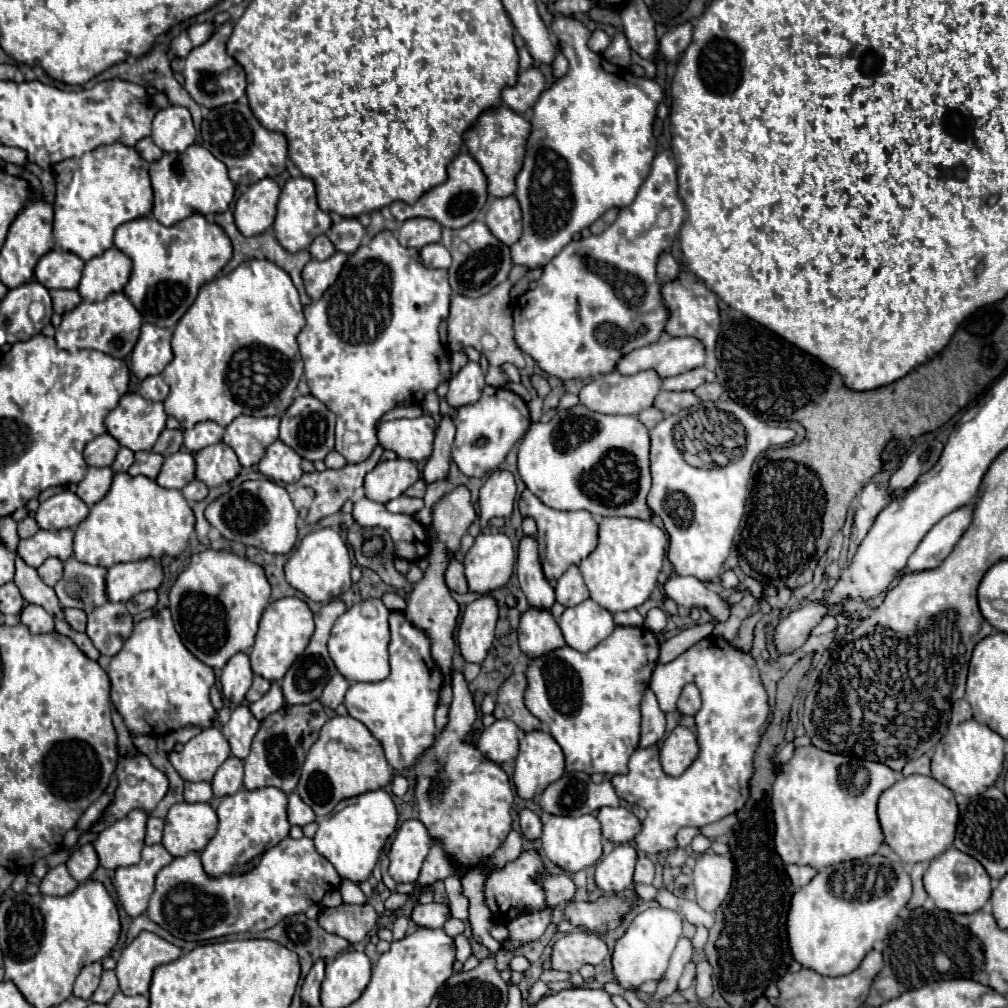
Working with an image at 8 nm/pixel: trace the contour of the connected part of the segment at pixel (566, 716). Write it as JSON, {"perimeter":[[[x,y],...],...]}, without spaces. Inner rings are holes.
{"perimeter":[[[615,626],[613,634],[587,654],[577,652],[571,646],[561,646],[545,656],[529,658],[525,670],[525,706],[543,726],[549,728],[549,734],[561,746],[569,772],[621,774],[627,770],[627,760],[637,750],[639,742],[639,704],[649,686],[657,656],[659,642],[651,630],[639,626]]]}

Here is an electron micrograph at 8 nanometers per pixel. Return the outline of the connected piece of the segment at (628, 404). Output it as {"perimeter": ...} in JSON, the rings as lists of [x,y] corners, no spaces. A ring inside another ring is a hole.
{"perimeter":[[[651,370],[633,374],[633,376],[621,376],[619,372],[611,372],[611,374],[597,376],[595,380],[587,382],[579,392],[579,402],[585,404],[585,408],[599,412],[599,414],[635,416],[653,404],[653,398],[657,396],[659,388],[661,388],[661,378]]]}

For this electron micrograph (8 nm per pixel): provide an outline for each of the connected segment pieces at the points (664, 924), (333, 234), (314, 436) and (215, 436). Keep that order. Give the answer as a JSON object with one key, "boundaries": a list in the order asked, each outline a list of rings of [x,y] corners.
{"boundaries":[[[[647,908],[633,918],[629,928],[621,938],[615,940],[611,954],[611,970],[615,982],[631,992],[637,992],[641,984],[649,980],[659,980],[667,970],[669,958],[677,946],[677,938],[681,938],[681,916],[673,910],[665,908]]],[[[343,218],[339,224],[331,226],[327,236],[339,252],[353,254],[363,244],[365,228],[359,224],[357,218]]],[[[307,394],[307,396],[297,396],[293,404],[287,408],[287,412],[281,416],[279,440],[285,442],[289,448],[293,448],[301,458],[315,462],[315,460],[323,460],[333,450],[333,444],[335,444],[333,430],[335,430],[333,412],[329,412],[329,408],[321,404],[321,400]]],[[[201,422],[195,428],[185,430],[185,442],[183,442],[183,446],[191,454],[195,454],[197,450],[201,450],[205,446],[211,446],[211,444],[221,442],[223,432],[225,430],[219,424],[215,424],[215,422]]]]}

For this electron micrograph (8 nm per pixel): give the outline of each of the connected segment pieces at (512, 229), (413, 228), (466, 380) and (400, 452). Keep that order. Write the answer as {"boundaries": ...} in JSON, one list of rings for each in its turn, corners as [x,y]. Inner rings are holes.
{"boundaries":[[[[515,196],[495,198],[485,212],[487,228],[507,246],[515,244],[521,236],[521,208]]],[[[411,218],[399,228],[399,244],[405,248],[423,248],[441,240],[441,224],[431,218]]],[[[467,362],[457,376],[449,382],[449,392],[447,392],[447,402],[451,408],[461,408],[465,404],[475,404],[481,398],[485,380],[481,366],[477,362]]],[[[423,414],[413,420],[391,420],[383,422],[377,430],[379,446],[385,450],[393,450],[399,458],[405,460],[427,460],[433,452],[437,424],[429,414]]]]}

